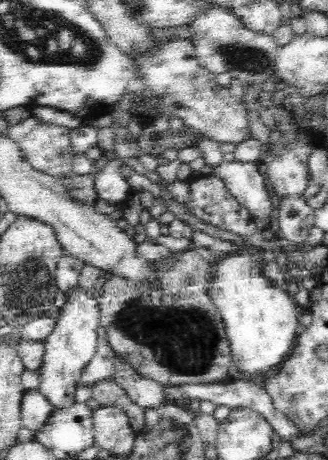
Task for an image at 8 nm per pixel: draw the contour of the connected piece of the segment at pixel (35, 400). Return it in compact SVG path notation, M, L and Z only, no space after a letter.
M26 390L21 403L22 428L30 429L36 440L36 435L40 435L40 431L48 423L48 417L55 409L56 407L42 393L37 390Z

